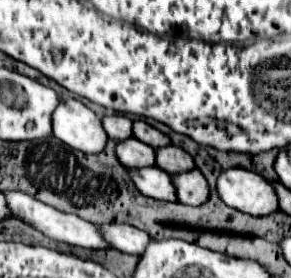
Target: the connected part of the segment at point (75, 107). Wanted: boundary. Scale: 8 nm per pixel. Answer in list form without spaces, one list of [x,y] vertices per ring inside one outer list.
[[[78,99],[62,101],[56,107],[52,127],[54,137],[84,153],[98,153],[108,141],[100,117]]]

